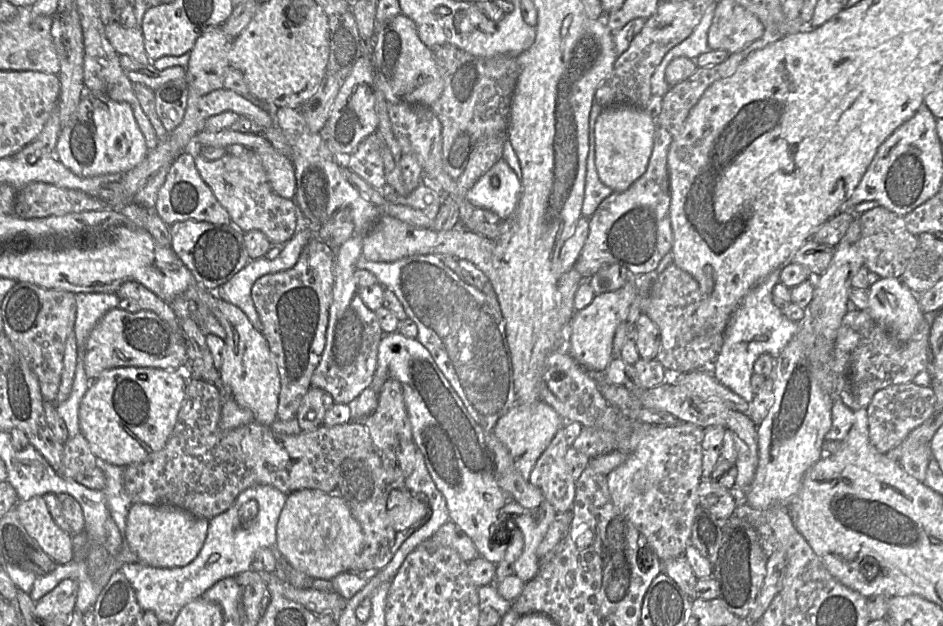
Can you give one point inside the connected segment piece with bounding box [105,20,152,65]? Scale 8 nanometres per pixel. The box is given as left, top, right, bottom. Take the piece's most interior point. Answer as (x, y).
(126, 41)

